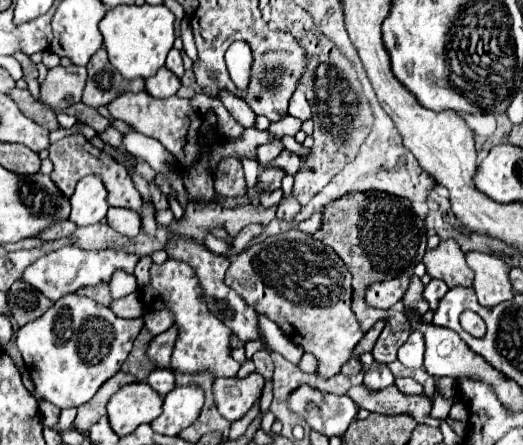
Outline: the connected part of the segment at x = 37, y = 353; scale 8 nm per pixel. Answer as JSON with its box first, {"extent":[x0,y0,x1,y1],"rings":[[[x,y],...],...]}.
{"extent":[18,294,142,408],"rings":[[[78,294],[60,298],[44,316],[18,330],[18,350],[34,380],[32,396],[58,408],[86,404],[120,370],[142,328],[142,316],[124,320],[90,298]]]}

